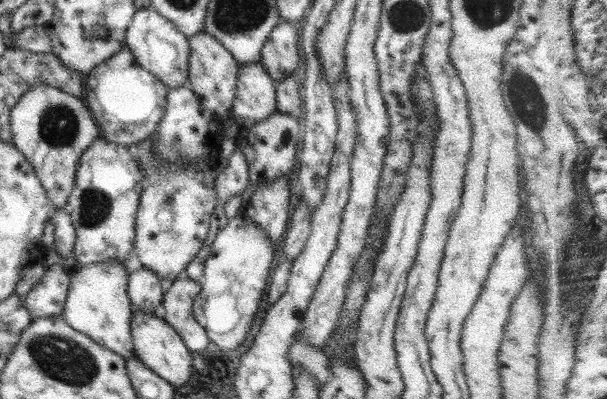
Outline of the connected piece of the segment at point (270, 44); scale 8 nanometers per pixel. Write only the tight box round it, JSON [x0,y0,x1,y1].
[261,22,299,82]

